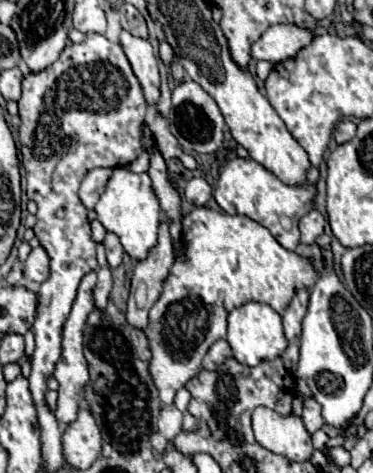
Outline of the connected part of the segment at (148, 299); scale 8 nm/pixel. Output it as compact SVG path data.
M162 219L158 243L150 249L144 261L138 261L132 275L126 319L132 327L144 329L148 323L148 309L160 297L164 279L174 263L174 245L170 235L170 221Z

